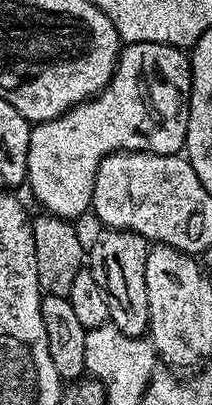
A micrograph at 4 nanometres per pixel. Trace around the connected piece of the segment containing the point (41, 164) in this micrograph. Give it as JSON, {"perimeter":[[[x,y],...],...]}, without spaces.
{"perimeter":[[[130,41],[117,56],[117,66],[113,72],[113,78],[107,83],[103,92],[91,97],[89,100],[71,107],[63,115],[59,115],[50,121],[36,122],[29,130],[29,146],[27,147],[27,189],[33,192],[33,197],[42,206],[46,213],[53,213],[56,217],[66,219],[78,219],[84,213],[90,212],[93,204],[93,188],[95,187],[95,175],[99,163],[103,163],[105,157],[112,153],[158,153],[159,155],[177,155],[184,150],[185,136],[187,135],[187,119],[189,118],[189,100],[191,99],[191,79],[193,72],[189,66],[189,57],[186,50],[177,49],[173,45],[163,43],[147,43],[146,41]]]}

